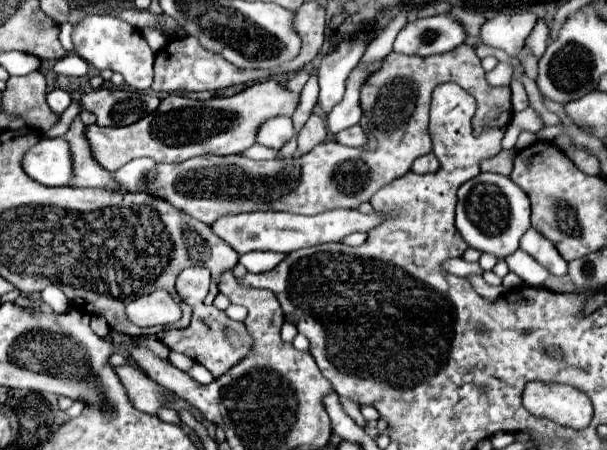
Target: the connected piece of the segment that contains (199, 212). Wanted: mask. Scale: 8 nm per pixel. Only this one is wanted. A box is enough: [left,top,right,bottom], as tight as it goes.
[115,44,511,224]

